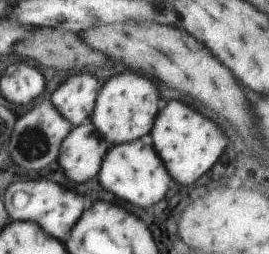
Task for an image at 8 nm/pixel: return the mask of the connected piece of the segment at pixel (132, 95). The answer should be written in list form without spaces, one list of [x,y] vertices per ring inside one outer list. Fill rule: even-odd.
[[[129,70],[124,74],[116,74],[105,82],[98,91],[90,119],[108,146],[132,142],[151,132],[163,104],[158,92],[152,80]]]

